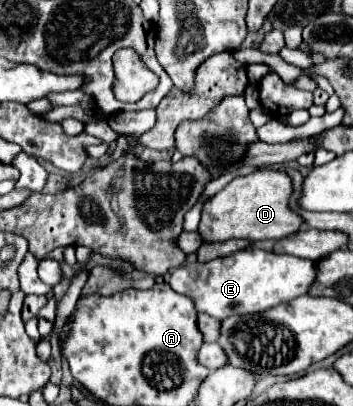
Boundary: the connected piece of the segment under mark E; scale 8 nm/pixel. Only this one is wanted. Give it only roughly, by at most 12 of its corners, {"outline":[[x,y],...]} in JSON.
{"outline":[[243,249],[169,285],[221,321],[307,293],[313,261]]}

